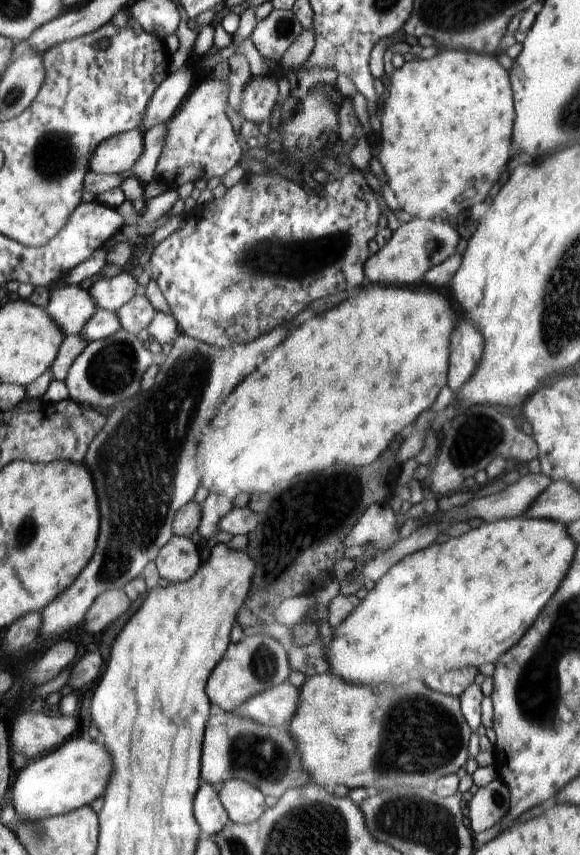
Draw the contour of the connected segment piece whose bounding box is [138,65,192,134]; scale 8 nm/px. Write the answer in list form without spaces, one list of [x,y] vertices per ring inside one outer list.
[[[190,65],[172,73],[170,77],[162,81],[159,88],[155,90],[146,113],[143,114],[139,131],[144,134],[153,126],[170,122],[191,92],[191,87],[192,72]]]

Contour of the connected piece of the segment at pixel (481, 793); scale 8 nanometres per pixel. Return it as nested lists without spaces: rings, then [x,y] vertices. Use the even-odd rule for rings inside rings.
[[[500,778],[479,788],[469,802],[469,820],[472,833],[484,832],[500,822],[510,808],[508,785]]]

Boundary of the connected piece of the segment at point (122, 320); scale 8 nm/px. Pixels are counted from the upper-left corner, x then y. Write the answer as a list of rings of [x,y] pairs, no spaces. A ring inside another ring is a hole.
[[[134,295],[132,300],[115,312],[121,328],[137,336],[143,328],[147,328],[153,319],[155,309],[152,306],[144,295]]]

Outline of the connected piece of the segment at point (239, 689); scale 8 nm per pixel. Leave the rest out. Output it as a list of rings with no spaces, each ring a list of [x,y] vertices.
[[[268,634],[247,635],[237,643],[231,642],[223,660],[207,682],[206,691],[212,706],[219,706],[224,712],[230,713],[255,694],[284,683],[290,676],[288,657],[278,641]]]

